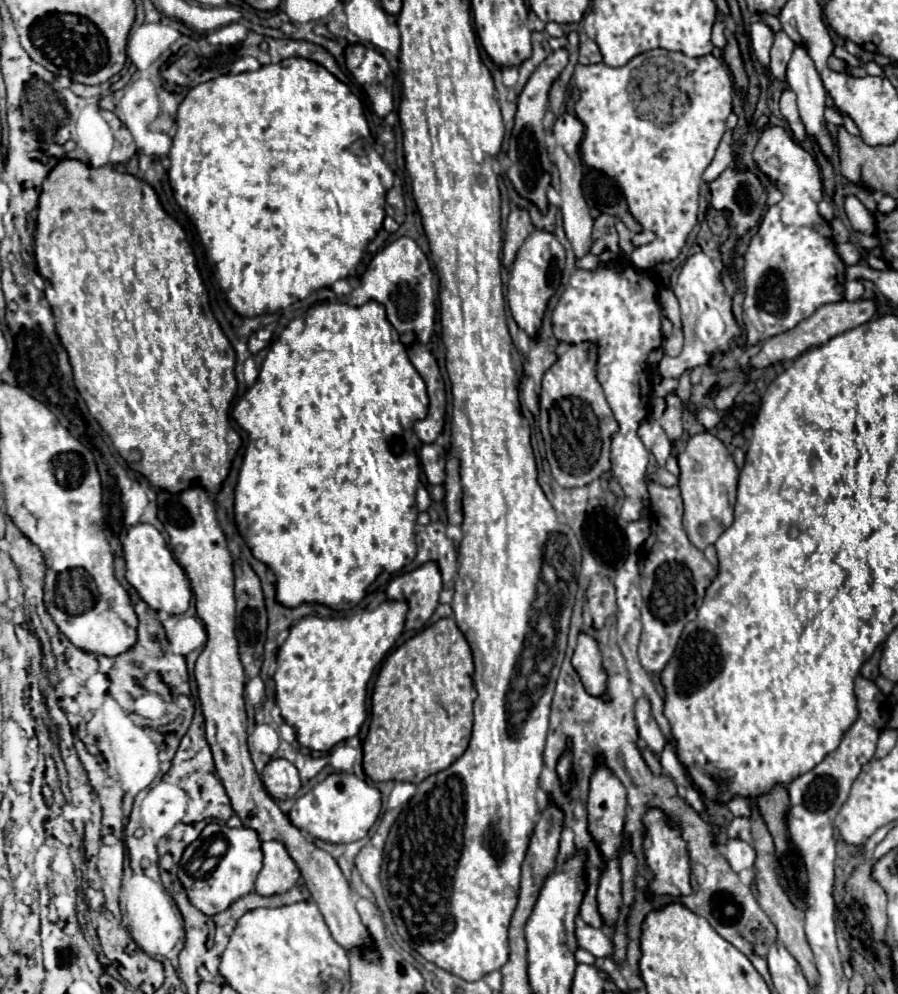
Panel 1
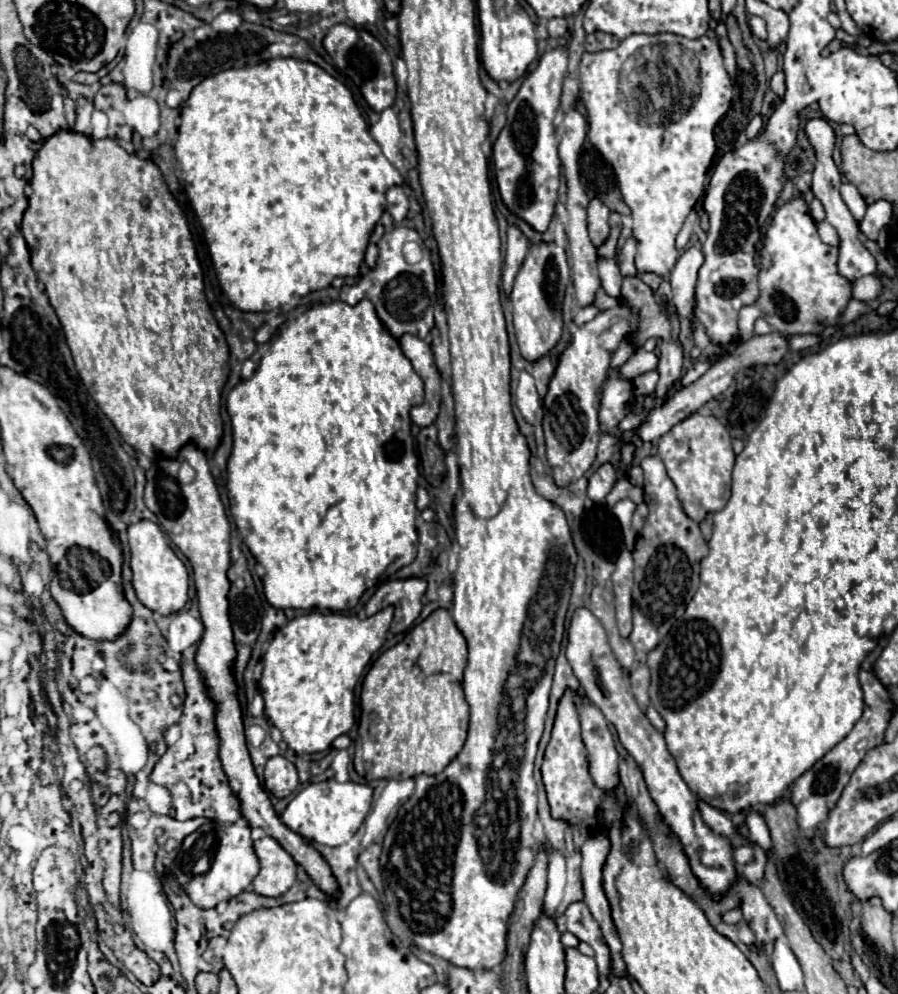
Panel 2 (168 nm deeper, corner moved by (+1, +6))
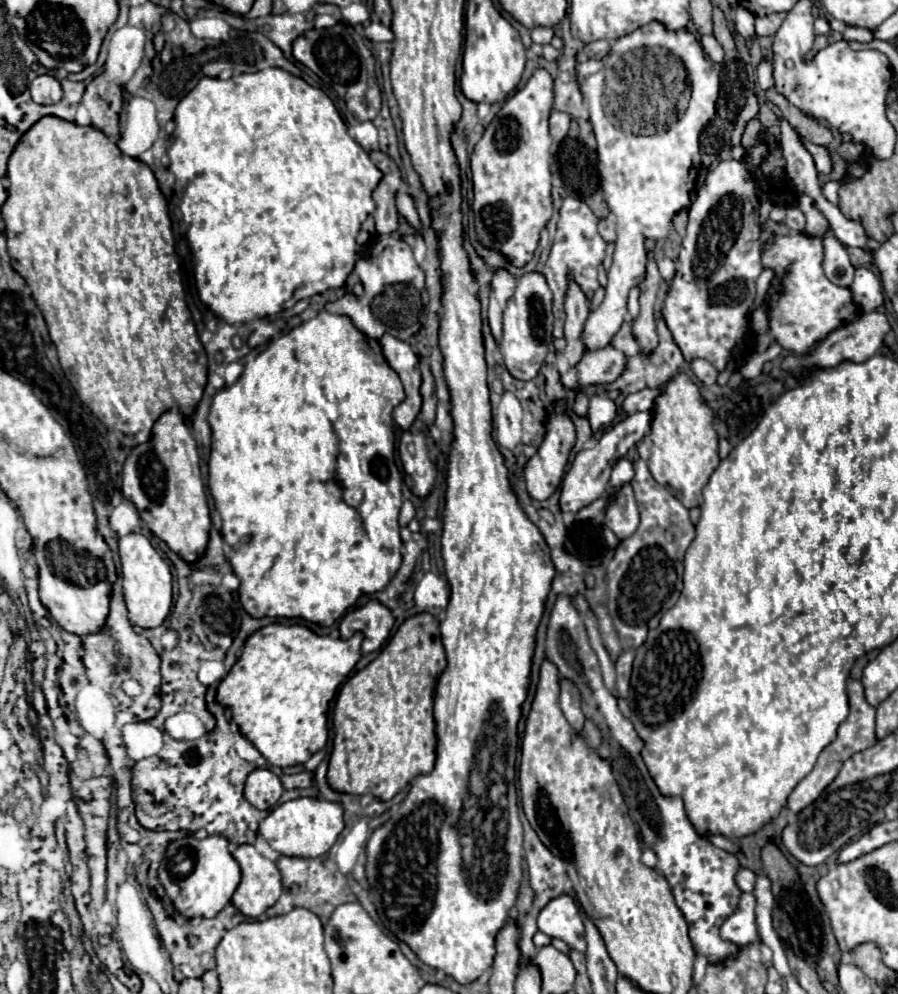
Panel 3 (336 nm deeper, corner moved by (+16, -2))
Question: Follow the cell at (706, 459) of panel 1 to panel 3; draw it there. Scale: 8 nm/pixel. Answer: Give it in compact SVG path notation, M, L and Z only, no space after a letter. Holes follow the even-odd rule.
M678 372L670 378L654 400L650 434L642 438L638 446L650 446L648 470L658 484L668 488L686 508L702 506L702 488L710 474L716 470L718 458L718 434L712 428L714 412L702 400L698 386L688 374Z

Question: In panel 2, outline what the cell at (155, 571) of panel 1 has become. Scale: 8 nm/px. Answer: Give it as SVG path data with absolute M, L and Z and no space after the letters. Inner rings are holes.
M139 520L129 526L127 540L131 548L131 570L133 572L133 588L137 598L151 610L161 614L179 612L187 602L189 590L189 572L185 564L177 558L177 554L169 548L163 530L151 520Z

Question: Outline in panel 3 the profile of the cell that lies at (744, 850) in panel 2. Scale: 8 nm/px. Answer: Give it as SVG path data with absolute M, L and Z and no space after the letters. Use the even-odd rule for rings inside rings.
M742 868L736 876L736 884L740 886L742 892L752 892L754 890L754 884L756 884L756 874L752 870L746 870Z

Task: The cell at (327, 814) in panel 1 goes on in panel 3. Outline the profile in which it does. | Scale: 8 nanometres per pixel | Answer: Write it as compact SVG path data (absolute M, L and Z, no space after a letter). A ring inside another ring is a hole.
M296 798L274 808L258 826L258 834L270 842L282 856L316 858L332 848L338 834L344 830L344 810L336 802L326 802L322 798Z

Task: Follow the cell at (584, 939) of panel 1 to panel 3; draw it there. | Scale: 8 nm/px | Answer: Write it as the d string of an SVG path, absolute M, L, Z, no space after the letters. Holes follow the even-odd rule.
M560 894L552 898L538 914L538 930L564 940L570 948L580 952L586 950L584 922L576 906L576 900L570 894Z

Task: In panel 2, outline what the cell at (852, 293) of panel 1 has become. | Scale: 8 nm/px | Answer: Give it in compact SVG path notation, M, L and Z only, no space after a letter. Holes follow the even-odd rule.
M863 276L851 284L855 300L873 300L879 296L881 280L879 276Z

